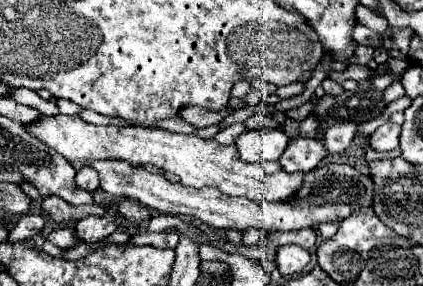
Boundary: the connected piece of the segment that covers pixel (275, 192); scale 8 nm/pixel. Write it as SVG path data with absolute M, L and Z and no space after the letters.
M41 115L35 123L25 125L31 135L41 143L59 151L67 161L95 161L95 159L123 159L131 165L157 165L163 171L175 173L187 187L217 187L231 197L247 197L257 203L285 201L301 187L301 173L287 173L277 161L245 163L237 155L235 145L221 145L215 139L201 139L195 133L183 135L167 129L145 127L117 127L117 125L91 125L77 115Z

